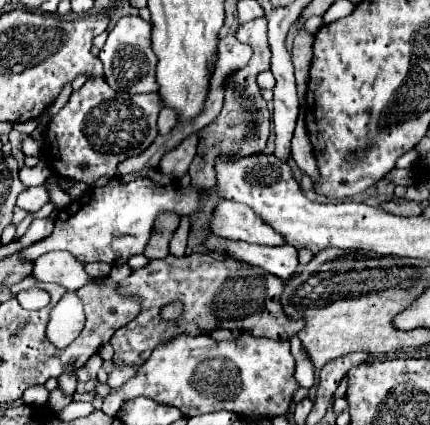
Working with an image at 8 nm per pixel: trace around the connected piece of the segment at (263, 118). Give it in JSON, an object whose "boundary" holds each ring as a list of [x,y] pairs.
{"boundary":[[[257,17],[245,25],[241,25],[237,29],[237,39],[241,43],[249,43],[253,45],[253,57],[249,61],[247,67],[243,67],[241,71],[233,73],[225,85],[225,103],[223,109],[219,113],[219,117],[207,125],[205,129],[199,131],[199,149],[197,155],[191,163],[189,169],[189,177],[191,177],[191,185],[193,187],[201,187],[201,189],[213,189],[215,187],[215,155],[219,153],[235,153],[235,155],[249,155],[255,151],[263,151],[267,137],[269,137],[269,129],[271,129],[271,113],[267,109],[265,99],[259,93],[259,87],[255,83],[257,73],[267,71],[269,69],[269,61],[271,61],[271,51],[269,51],[269,43],[267,43],[267,19],[265,17]]]}

